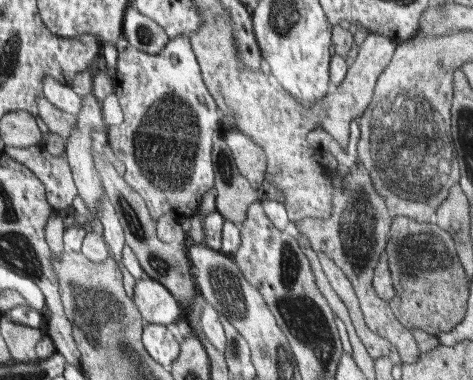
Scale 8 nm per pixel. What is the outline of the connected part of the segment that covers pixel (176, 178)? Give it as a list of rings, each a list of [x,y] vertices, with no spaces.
[[[190,37],[170,39],[158,55],[149,55],[132,46],[121,51],[116,64],[114,93],[125,117],[121,125],[109,127],[107,134],[113,153],[125,164],[123,179],[141,194],[155,221],[162,216],[179,219],[198,214],[201,198],[214,186],[212,147],[223,131],[221,112],[202,78]]]

